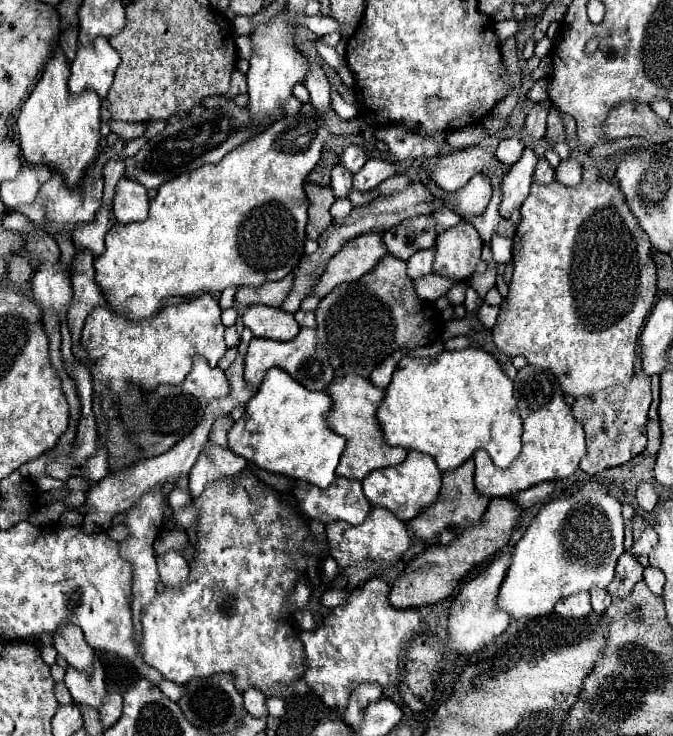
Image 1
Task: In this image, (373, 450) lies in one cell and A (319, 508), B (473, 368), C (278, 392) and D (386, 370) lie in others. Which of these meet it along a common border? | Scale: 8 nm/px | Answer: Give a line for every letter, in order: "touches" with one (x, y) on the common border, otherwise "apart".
A: touches (349, 477)
B: touches (381, 428)
C: touches (335, 431)
D: touches (375, 384)

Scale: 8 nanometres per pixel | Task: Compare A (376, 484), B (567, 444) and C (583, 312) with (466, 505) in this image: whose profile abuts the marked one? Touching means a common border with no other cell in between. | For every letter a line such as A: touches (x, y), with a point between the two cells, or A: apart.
A: touches (432, 503)
B: touches (474, 483)
C: apart

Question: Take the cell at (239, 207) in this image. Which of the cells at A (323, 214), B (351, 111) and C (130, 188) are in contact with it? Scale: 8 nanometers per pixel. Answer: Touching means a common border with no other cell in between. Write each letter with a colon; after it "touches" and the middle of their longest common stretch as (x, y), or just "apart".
A: touches (307, 208)
B: touches (334, 109)
C: touches (136, 221)

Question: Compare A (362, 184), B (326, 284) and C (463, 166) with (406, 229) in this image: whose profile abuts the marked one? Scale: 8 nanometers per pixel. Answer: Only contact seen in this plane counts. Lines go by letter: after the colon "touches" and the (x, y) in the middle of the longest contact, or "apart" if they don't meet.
A: apart
B: touches (384, 243)
C: apart

